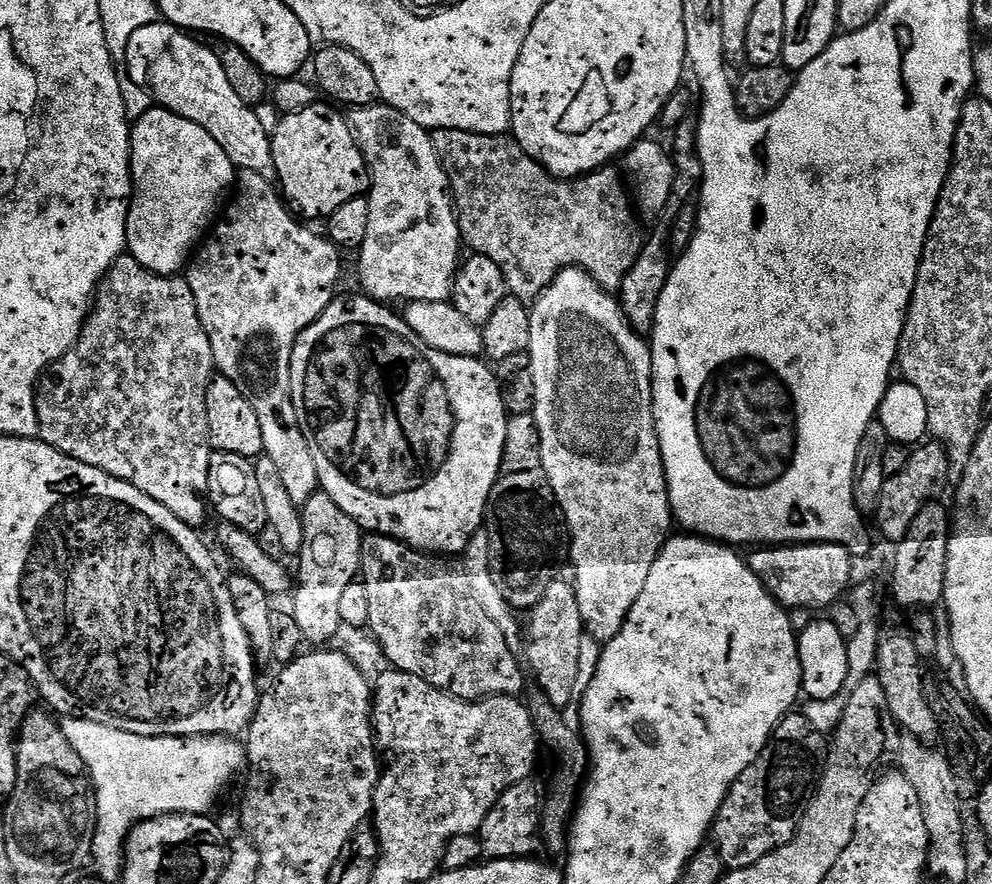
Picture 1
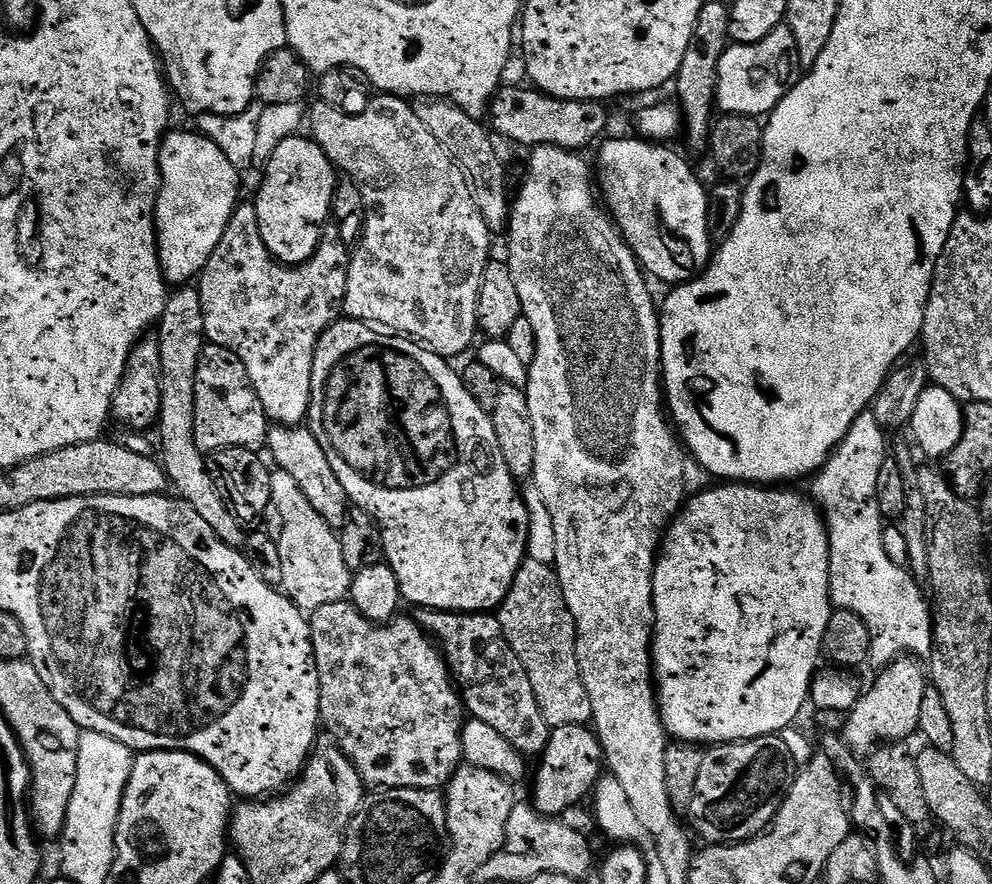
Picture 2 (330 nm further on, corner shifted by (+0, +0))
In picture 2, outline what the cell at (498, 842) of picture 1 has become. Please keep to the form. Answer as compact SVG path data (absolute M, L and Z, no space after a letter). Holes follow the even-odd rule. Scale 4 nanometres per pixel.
M588 724L558 726L552 729L538 763L540 765L534 768L536 785L532 788L533 798L531 797L534 807L543 816L560 818L565 815L563 812L567 808L574 807L579 800L584 800L587 796L589 799L602 775L604 751L600 749L600 739Z

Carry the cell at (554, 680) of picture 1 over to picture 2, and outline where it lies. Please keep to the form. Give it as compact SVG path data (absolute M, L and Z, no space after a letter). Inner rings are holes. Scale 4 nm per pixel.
M525 559L508 597L500 603L498 615L506 642L510 642L514 654L518 654L522 666L526 666L526 674L530 674L534 698L538 698L542 718L546 718L549 728L588 724L592 718L592 707L582 670L578 666L576 623L570 614L570 606L566 606L555 567Z

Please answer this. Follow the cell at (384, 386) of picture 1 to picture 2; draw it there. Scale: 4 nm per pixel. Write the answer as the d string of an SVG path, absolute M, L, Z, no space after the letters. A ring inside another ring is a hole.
M337 319L336 323L330 325L324 331L316 347L314 374L312 375L312 404L308 407L306 424L307 427L311 428L314 438L318 438L322 450L326 450L326 458L330 458L330 466L334 466L334 474L338 474L338 482L342 482L342 490L346 490L349 501L355 507L366 510L366 514L370 514L380 523L380 531L384 534L384 560L394 570L394 574L398 578L401 597L407 603L409 600L410 603L417 604L417 609L420 610L433 608L439 612L487 612L492 614L499 609L500 603L508 597L508 592L512 588L514 578L520 572L520 567L524 565L524 561L528 555L528 527L532 525L532 518L529 505L526 506L522 501L516 500L516 484L518 484L518 480L517 477L510 474L510 466L506 466L506 458L502 458L502 446L498 442L498 434L494 434L494 422L491 415L470 394L467 384L464 383L463 375L459 371L455 372L448 364L451 363L445 357L439 356L435 350L403 334L389 334L379 327L365 324L363 320Z

